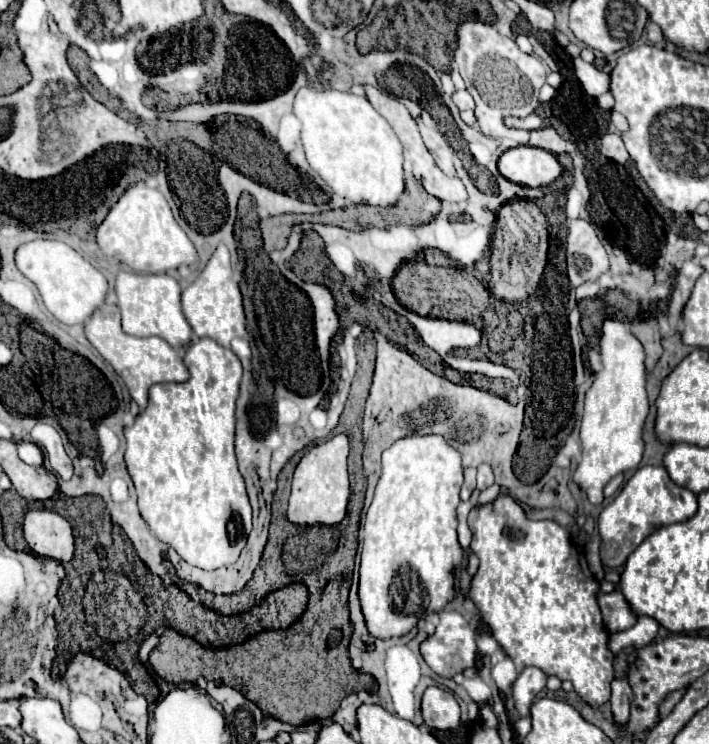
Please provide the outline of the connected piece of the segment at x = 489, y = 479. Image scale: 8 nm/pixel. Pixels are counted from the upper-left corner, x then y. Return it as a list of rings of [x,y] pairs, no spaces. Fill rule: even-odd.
[[[488,464],[478,466],[478,490],[486,490],[488,486],[494,484],[494,474]]]

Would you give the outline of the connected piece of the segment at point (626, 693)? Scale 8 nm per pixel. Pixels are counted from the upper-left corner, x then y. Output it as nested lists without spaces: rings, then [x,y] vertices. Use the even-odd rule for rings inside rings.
[[[624,674],[612,682],[612,710],[620,726],[624,726],[630,716],[630,700],[632,700],[632,688]]]

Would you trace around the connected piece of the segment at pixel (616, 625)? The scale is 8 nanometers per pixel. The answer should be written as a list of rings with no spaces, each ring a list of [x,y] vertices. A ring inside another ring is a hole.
[[[612,592],[612,594],[598,594],[598,604],[604,616],[604,624],[608,632],[622,632],[632,628],[638,622],[638,616],[630,612],[630,604],[626,604],[626,598],[622,592]]]

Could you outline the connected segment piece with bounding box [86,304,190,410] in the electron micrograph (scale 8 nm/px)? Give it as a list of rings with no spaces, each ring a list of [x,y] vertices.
[[[104,304],[94,312],[90,322],[86,324],[86,336],[92,342],[92,346],[112,364],[118,376],[126,382],[132,400],[144,410],[148,404],[148,388],[154,384],[164,384],[164,382],[186,382],[188,380],[188,368],[184,366],[182,358],[178,352],[162,338],[134,338],[126,334],[120,326],[120,312],[112,304]]]

